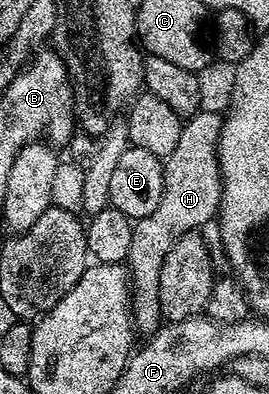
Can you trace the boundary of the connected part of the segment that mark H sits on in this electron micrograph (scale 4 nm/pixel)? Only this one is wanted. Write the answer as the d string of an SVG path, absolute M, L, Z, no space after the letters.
M206 111L197 112L184 120L177 147L173 147L171 154L163 161L165 191L161 191L161 199L153 215L145 215L145 219L134 222L133 243L129 247L125 264L131 282L131 319L140 334L150 335L160 327L161 267L173 243L177 243L181 235L202 230L202 225L210 221L212 224L216 220L223 194L223 180L219 170L219 132L223 122L224 118L220 114L218 117Z

